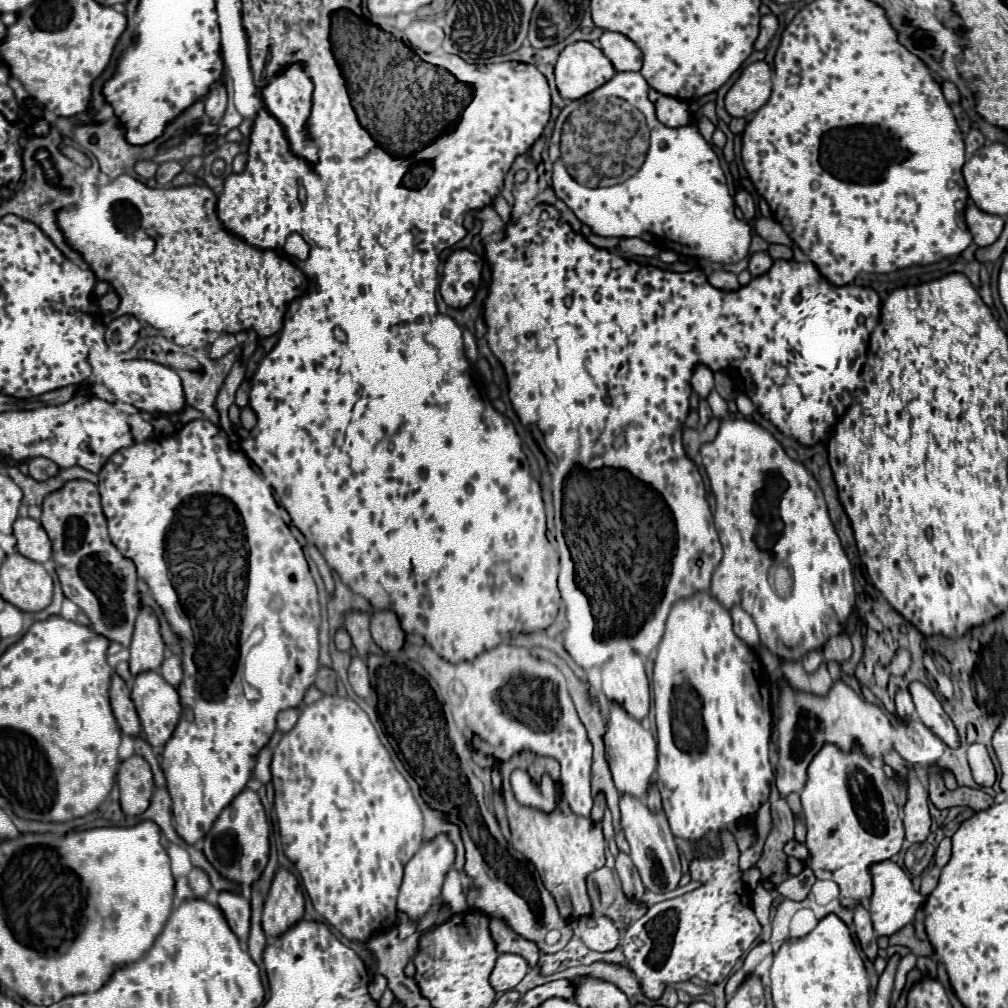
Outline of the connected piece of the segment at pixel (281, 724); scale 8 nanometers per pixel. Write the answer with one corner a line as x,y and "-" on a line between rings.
285,709
285,711
281,711
281,713
277,715
277,729
279,729
281,733
287,733
287,731
291,731
291,727
297,723
297,719
299,719
297,709

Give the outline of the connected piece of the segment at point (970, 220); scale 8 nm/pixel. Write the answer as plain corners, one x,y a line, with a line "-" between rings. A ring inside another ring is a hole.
971,201
965,207
965,221
967,221
967,227
973,235
973,241
979,247
987,247
993,241
997,241
997,237
1003,231
1003,225
1005,225
1003,217
989,215
989,213
977,209
977,205
971,203

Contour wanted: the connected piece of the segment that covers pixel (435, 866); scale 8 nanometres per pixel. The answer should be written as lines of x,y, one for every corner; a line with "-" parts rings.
439,833
437,837
423,841
421,849
405,865
405,877
403,877
399,899
397,899
397,909
405,911
413,921
419,921
431,909
431,905
439,901
445,875
449,873
453,863
455,863
455,845
445,833

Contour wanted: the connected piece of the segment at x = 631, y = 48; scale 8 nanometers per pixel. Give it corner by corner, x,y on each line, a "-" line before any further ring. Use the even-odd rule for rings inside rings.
605,31
599,39
599,47
609,57
617,71
639,71
641,69
641,49
623,33

